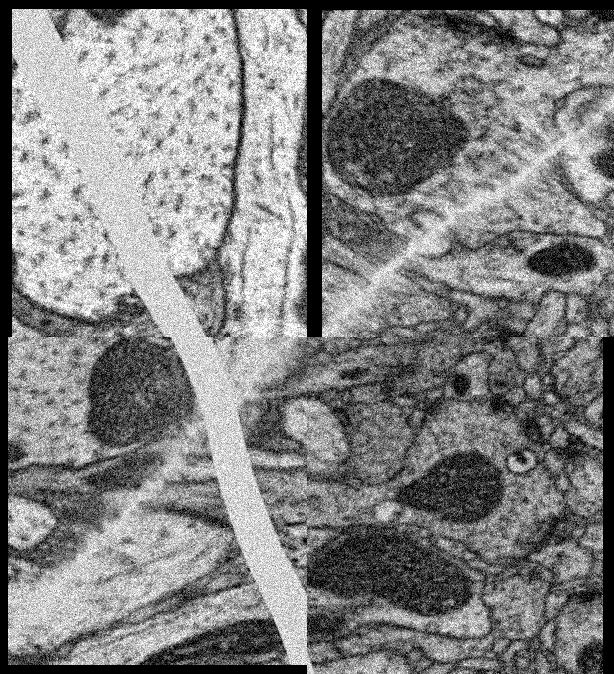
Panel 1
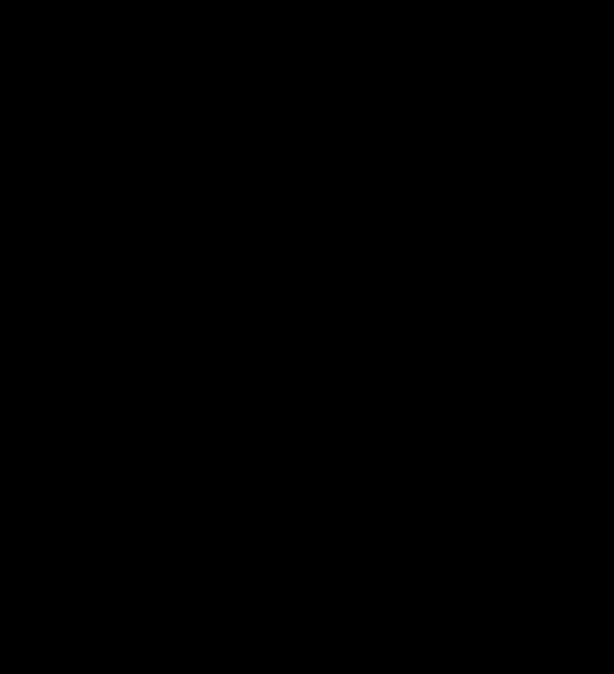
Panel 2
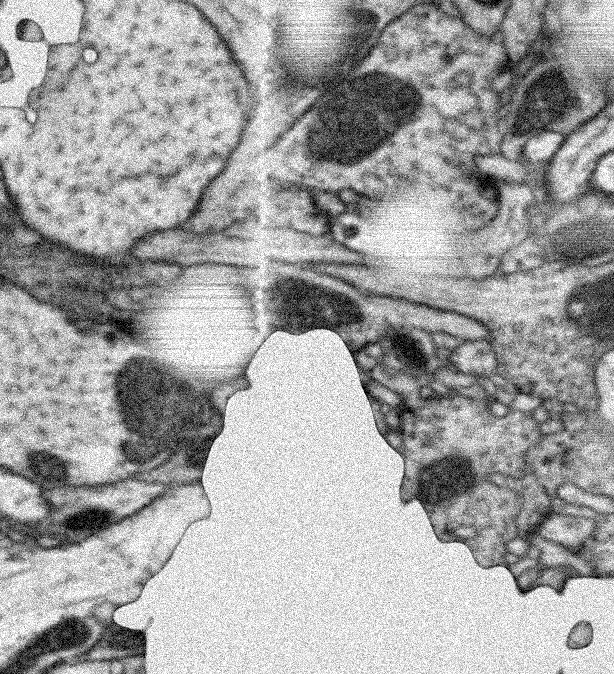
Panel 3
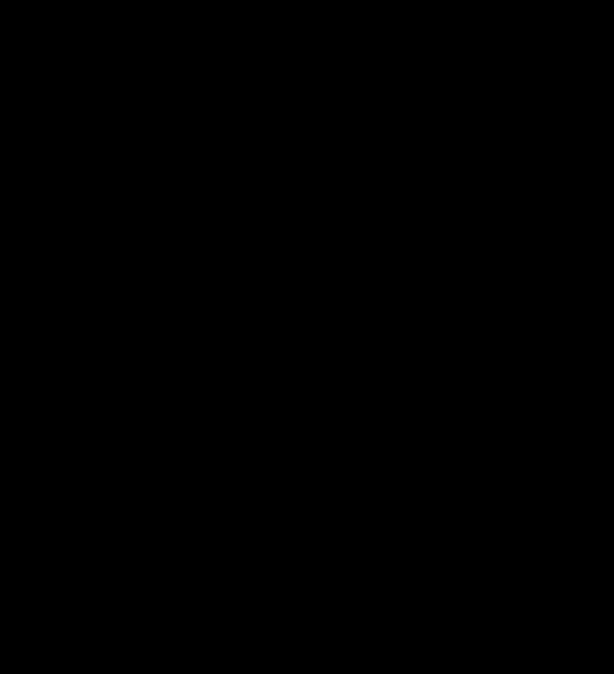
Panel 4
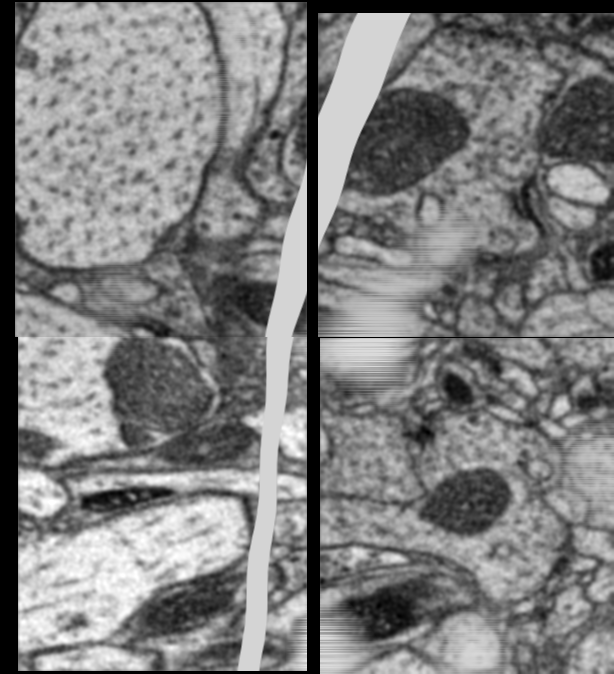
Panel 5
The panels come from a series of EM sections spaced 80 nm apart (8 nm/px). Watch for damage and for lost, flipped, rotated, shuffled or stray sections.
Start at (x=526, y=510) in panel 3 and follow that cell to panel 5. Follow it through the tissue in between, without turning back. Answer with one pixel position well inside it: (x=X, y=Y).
(x=570, y=506)

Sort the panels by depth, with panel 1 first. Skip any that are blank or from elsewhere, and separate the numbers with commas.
1, 5, 3

